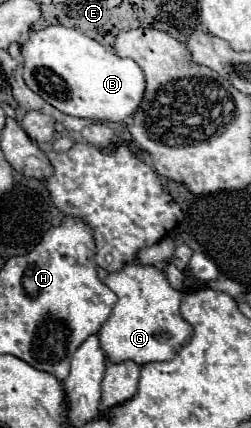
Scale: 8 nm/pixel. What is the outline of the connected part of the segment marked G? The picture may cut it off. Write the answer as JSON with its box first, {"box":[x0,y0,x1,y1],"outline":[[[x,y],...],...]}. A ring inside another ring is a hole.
{"box":[98,264,192,364],"outline":[[[126,264],[118,272],[110,272],[102,280],[118,300],[112,306],[110,318],[102,324],[98,338],[100,348],[106,354],[106,362],[120,364],[134,360],[136,364],[148,362],[166,362],[172,360],[180,348],[190,340],[192,328],[180,316],[180,298],[182,292],[170,288],[162,270],[142,264]]]}

